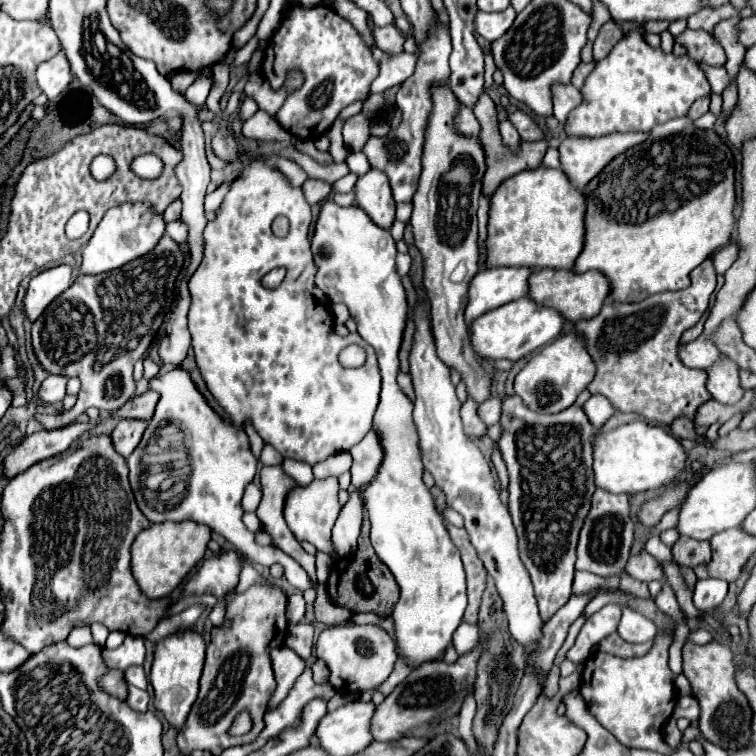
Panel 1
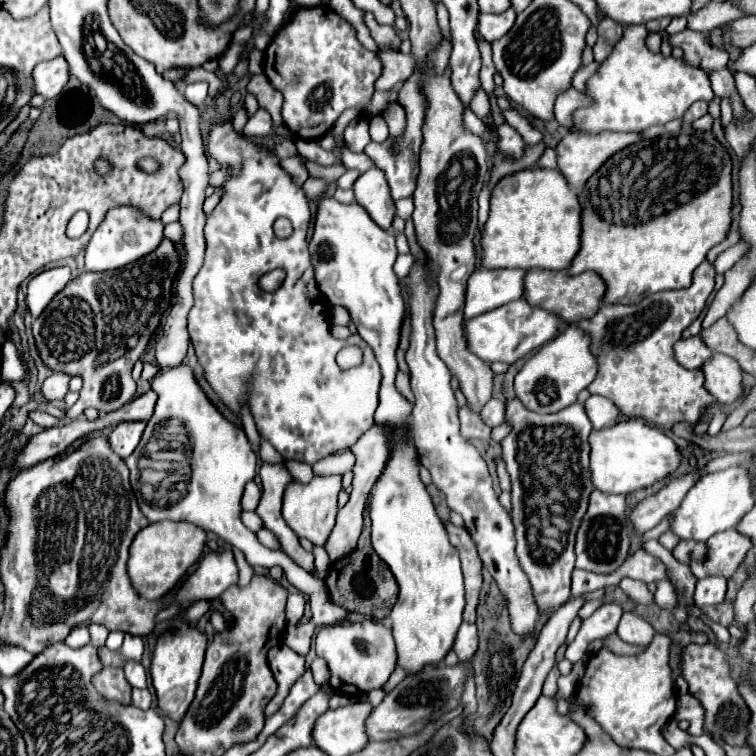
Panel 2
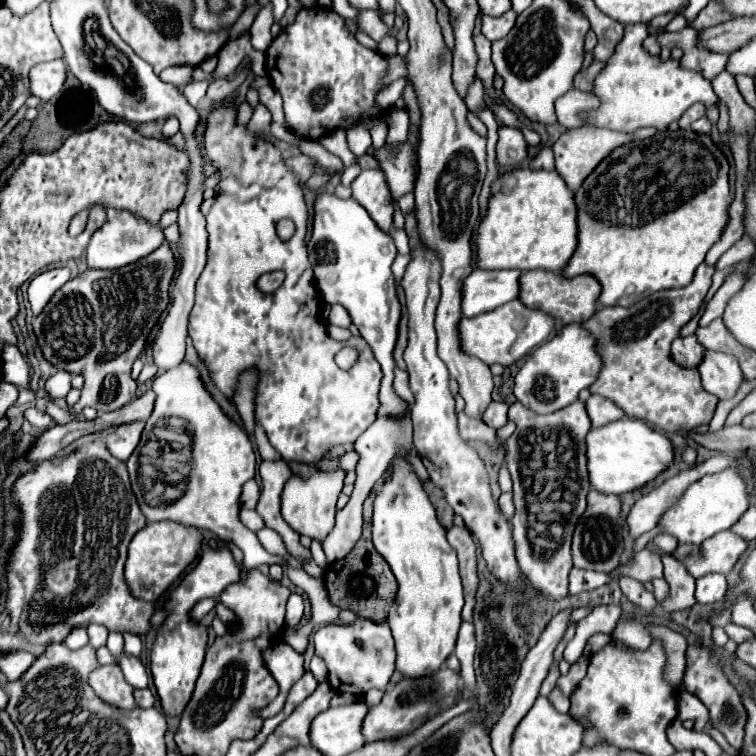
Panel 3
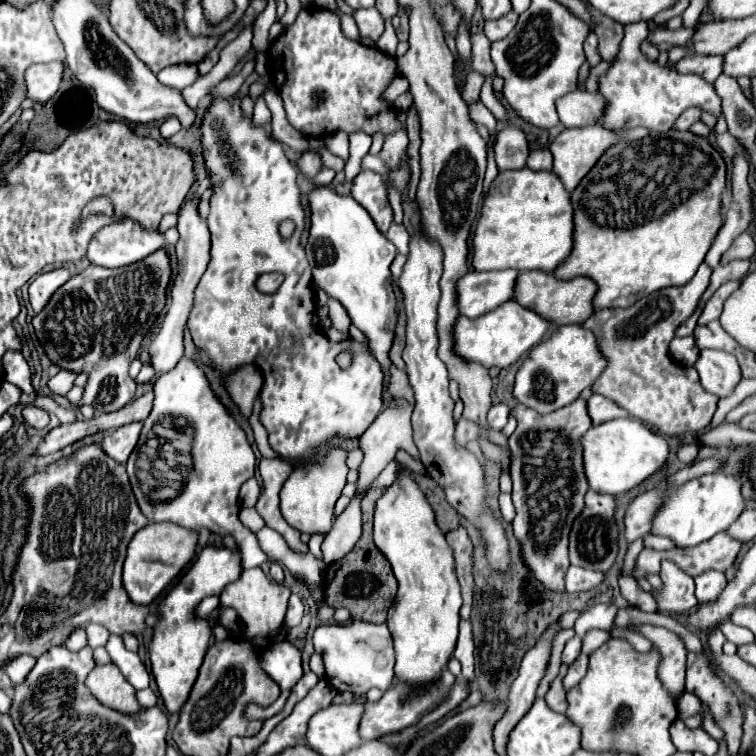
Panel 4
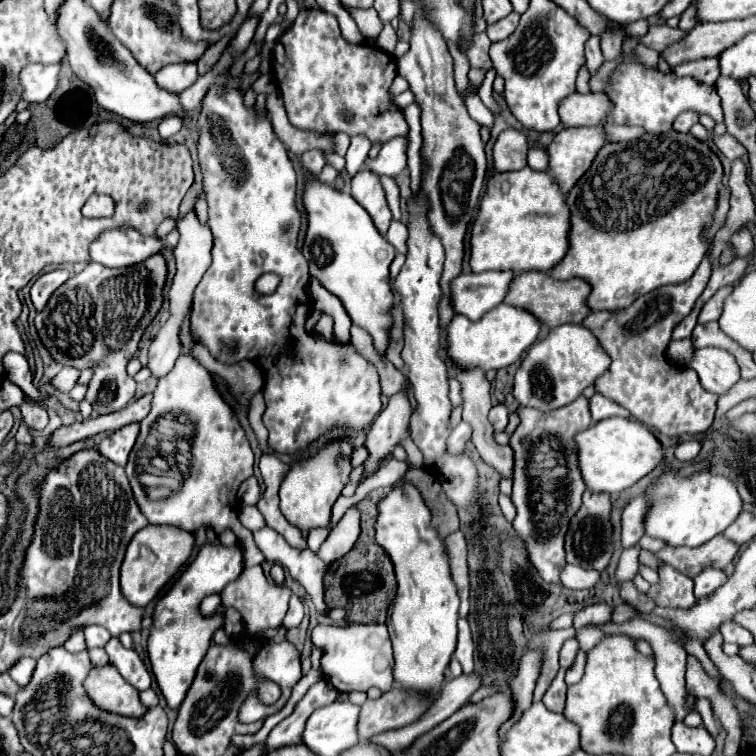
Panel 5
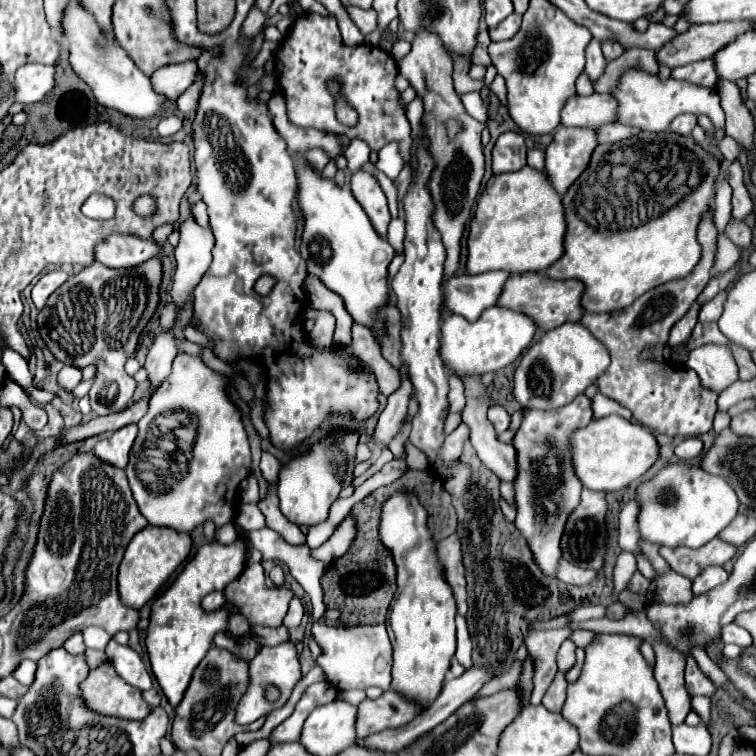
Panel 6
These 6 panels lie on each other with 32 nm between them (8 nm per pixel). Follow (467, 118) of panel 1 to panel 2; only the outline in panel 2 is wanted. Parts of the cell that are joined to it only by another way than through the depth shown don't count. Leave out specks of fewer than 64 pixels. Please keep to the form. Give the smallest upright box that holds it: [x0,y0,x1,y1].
[464,108,486,136]

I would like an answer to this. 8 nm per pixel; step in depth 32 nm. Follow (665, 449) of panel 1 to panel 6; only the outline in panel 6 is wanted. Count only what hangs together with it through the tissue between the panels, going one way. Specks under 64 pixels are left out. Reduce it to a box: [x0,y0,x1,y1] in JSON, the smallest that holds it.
[570,416,658,492]

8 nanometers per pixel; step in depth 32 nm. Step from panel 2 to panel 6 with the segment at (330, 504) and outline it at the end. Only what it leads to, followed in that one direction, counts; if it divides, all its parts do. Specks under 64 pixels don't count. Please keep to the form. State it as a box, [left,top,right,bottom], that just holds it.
[276,432,360,526]

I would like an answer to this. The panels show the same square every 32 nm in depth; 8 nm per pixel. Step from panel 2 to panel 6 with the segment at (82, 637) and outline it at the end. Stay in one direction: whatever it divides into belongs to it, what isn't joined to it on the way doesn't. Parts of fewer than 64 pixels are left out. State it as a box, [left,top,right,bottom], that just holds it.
[64,632,86,654]

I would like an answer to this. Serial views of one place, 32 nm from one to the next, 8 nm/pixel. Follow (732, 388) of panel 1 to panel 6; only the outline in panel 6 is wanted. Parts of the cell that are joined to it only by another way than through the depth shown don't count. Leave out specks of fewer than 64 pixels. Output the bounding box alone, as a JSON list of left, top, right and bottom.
[686,344,738,392]

